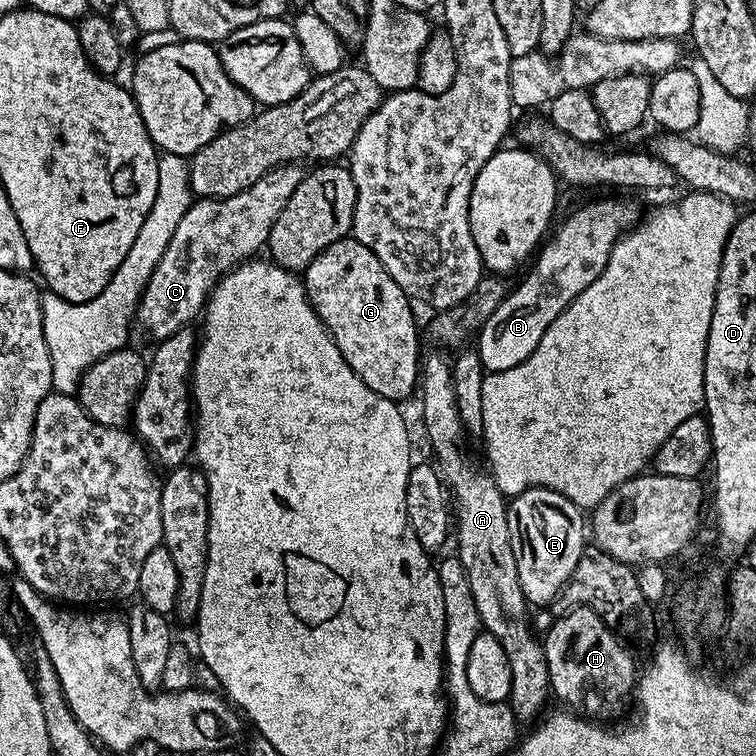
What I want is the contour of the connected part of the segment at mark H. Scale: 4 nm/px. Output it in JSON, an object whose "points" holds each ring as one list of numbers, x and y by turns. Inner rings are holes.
{"points":[[578,606,570,610,565,616,555,617,551,621,548,633,542,636,544,653,546,654,546,666,548,667,548,687,551,695,561,700,565,709,577,714,583,714,588,718,595,718,597,721,604,722,609,718,616,718,620,711,627,706,628,700,633,699,634,689,638,679,638,667,636,660,628,653,628,648,623,639,617,636,611,628,602,622,594,610]]}

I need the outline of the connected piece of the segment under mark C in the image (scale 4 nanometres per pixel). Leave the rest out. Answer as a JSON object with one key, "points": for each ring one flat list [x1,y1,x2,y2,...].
{"points":[[299,163,284,164,238,194,221,200,197,199,182,214,174,238,170,238,158,266,154,266,136,305,135,323,141,324,153,336,153,341,165,340,180,328,189,327,191,320,203,313,218,281,239,264,253,259,259,253,256,251,267,245,270,230,274,230,278,214,282,214,282,206,290,202,290,194,298,190,306,175,305,169,300,168,303,167]]}

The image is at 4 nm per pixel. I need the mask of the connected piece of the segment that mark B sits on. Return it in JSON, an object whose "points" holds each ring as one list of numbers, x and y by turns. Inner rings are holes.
{"points":[[596,200,593,204,584,204,577,212,570,213,565,218,564,225,557,230,556,237,552,241,549,239,539,249,535,257,536,269,517,288,515,285,509,291,508,297,501,302,498,310,494,310,494,314,490,314,490,318,481,326,478,333,478,351,485,369,488,372,501,372,521,364,532,353,534,346,542,342,542,334,546,334,550,322,554,322,554,318,558,318,558,314,562,314,566,306,570,306,570,302,574,302,574,298,578,298,578,294,582,294,582,290,586,290,586,286,590,286,590,282,594,282,594,278,602,274,622,233,641,223,641,220,642,211,640,212,638,205,623,204,620,200]]}

